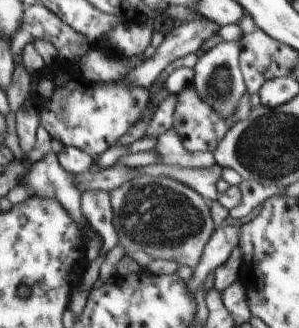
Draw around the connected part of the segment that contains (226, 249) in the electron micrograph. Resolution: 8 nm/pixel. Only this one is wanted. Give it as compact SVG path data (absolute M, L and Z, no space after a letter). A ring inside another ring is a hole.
M224 225L217 228L214 234L210 236L210 240L204 246L202 256L200 256L200 262L193 267L194 272L192 272L192 278L186 281L188 292L192 296L202 286L202 282L208 278L208 274L212 270L216 270L221 264L224 264L228 260L232 250L241 242L242 225Z

